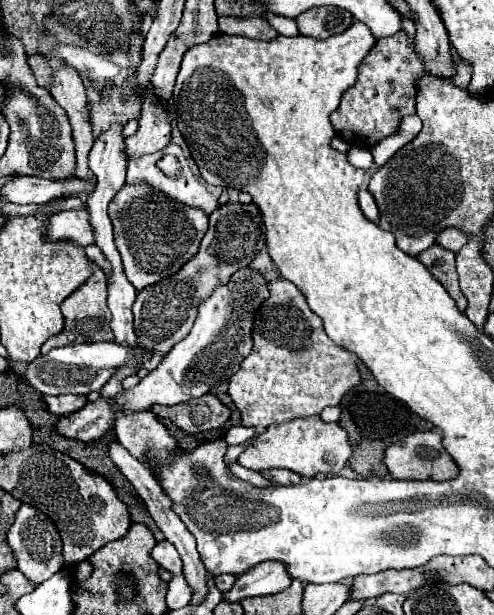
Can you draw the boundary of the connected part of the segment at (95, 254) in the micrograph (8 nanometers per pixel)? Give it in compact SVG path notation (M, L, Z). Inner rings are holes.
M89 244L89 246L85 248L85 254L87 254L91 260L95 260L97 264L105 266L103 270L105 270L105 274L107 274L107 278L109 278L109 262L105 262L105 256L101 254L101 250L99 250L95 244Z

